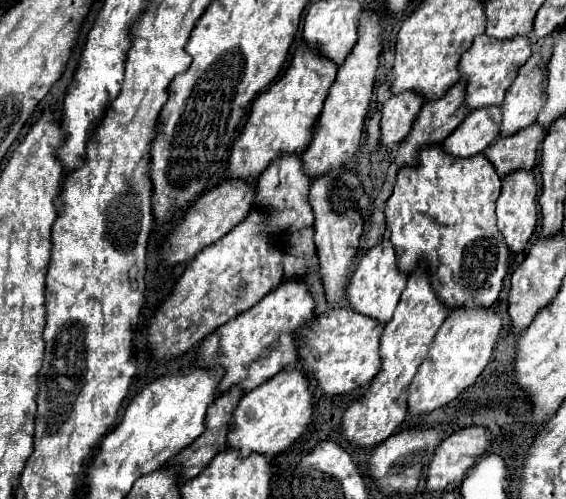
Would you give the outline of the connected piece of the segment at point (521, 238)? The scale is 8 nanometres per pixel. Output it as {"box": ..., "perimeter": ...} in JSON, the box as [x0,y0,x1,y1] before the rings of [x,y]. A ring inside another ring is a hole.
{"box":[497,169,537,253],"perimeter":[[[517,169],[503,177],[503,189],[497,199],[497,227],[513,253],[525,249],[529,237],[535,233],[537,227],[537,183],[533,169]]]}

